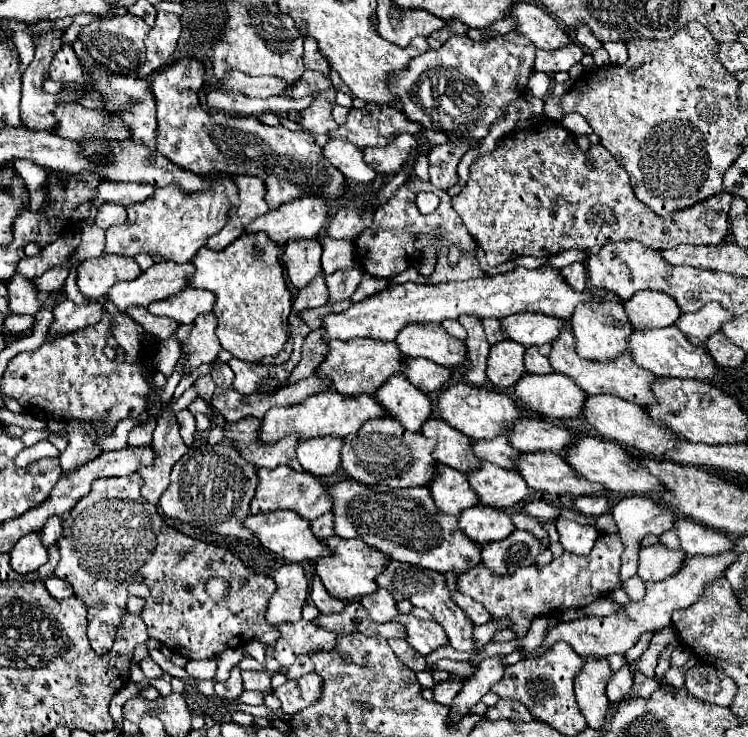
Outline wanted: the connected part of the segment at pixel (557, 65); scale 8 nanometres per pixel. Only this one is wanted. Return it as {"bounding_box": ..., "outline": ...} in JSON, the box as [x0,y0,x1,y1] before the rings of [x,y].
{"bounding_box":[536,43,584,75],"outline":[[[576,43],[562,47],[562,49],[554,49],[554,51],[538,49],[536,51],[536,71],[548,73],[548,75],[558,73],[558,71],[570,71],[570,67],[580,63],[582,57],[584,57],[584,51]]]}

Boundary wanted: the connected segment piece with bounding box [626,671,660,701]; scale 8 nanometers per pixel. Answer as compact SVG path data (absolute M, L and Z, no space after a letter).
M634 673L634 685L632 685L632 691L626 693L626 701L628 699L634 699L634 697L640 697L640 699L650 699L650 695L660 687L658 679L656 677L644 677L642 673Z

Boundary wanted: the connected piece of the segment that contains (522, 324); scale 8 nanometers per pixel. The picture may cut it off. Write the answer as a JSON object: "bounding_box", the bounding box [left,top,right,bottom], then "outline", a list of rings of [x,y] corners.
{"bounding_box":[502,311,566,347],"outline":[[[524,311],[502,319],[502,327],[508,339],[518,341],[524,347],[530,347],[552,343],[552,339],[558,339],[558,335],[566,329],[566,323],[564,319],[542,315],[540,311]]]}

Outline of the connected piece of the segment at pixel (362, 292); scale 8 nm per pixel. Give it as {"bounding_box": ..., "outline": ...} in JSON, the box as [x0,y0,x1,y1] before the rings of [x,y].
{"bounding_box":[352,273,388,303],"outline":[[[364,273],[362,275],[362,283],[358,285],[358,289],[356,289],[356,293],[352,295],[352,301],[356,303],[356,301],[362,301],[362,299],[366,299],[366,297],[370,297],[370,295],[374,295],[374,293],[378,293],[379,291],[383,291],[388,287],[387,279],[375,278],[368,273]]]}

